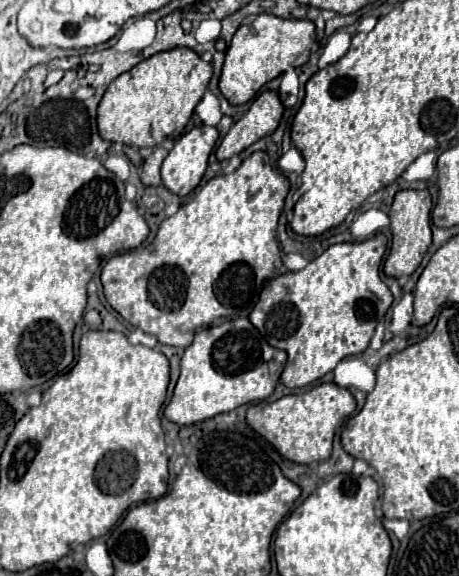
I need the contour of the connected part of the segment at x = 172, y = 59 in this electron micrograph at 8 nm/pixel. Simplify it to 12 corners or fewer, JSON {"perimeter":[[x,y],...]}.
{"perimeter":[[160,51],[98,105],[106,141],[154,147],[182,133],[212,65]]}

